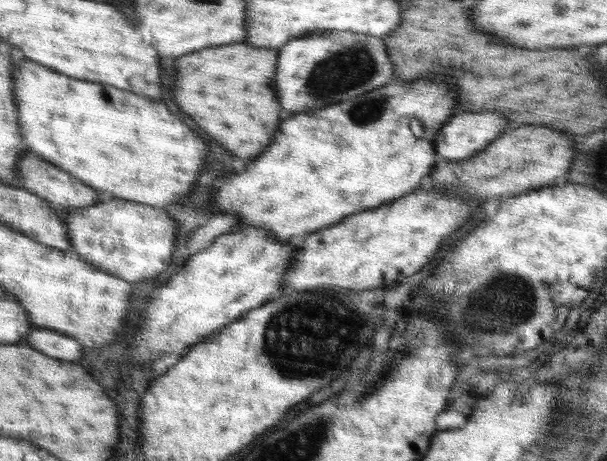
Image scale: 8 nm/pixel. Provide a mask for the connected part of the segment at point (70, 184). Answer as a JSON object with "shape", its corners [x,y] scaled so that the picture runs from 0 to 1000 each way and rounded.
{"shape":[[[46,325],[30,351],[30,380],[26,403],[56,419],[66,430],[81,434],[84,443],[89,443],[100,458],[104,471],[112,460],[119,460],[119,456],[145,451],[145,447],[155,447],[163,438],[160,414],[155,408],[137,399],[132,390],[117,382],[114,373],[89,360],[89,356],[68,345]]]}

